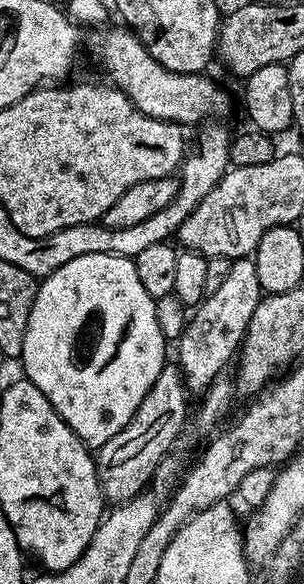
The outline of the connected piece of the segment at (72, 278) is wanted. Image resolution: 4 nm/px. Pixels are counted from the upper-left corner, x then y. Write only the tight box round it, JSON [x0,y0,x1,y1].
[19,253,167,449]

